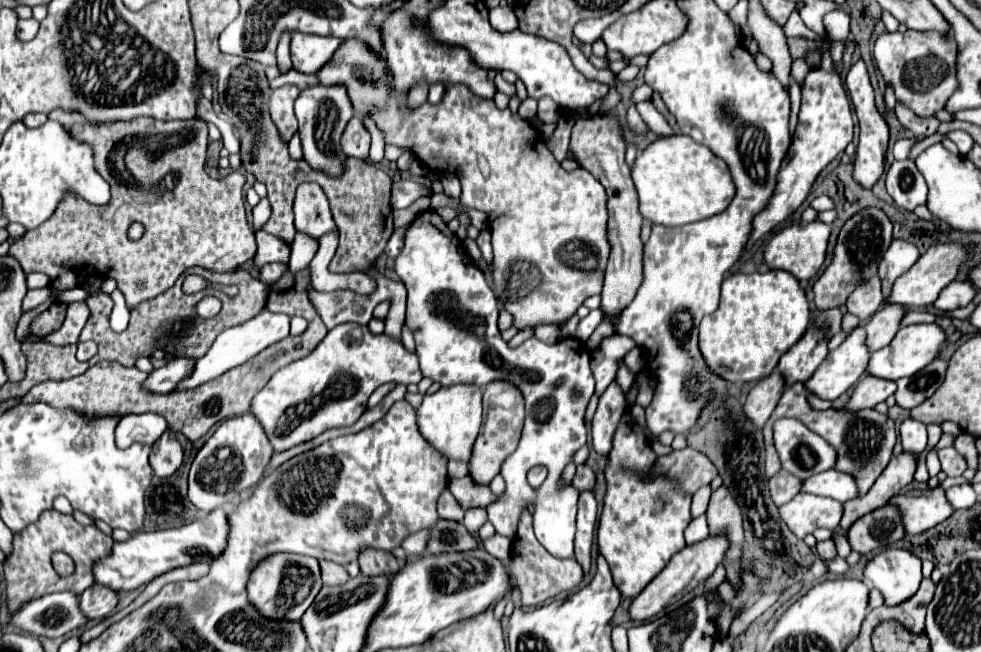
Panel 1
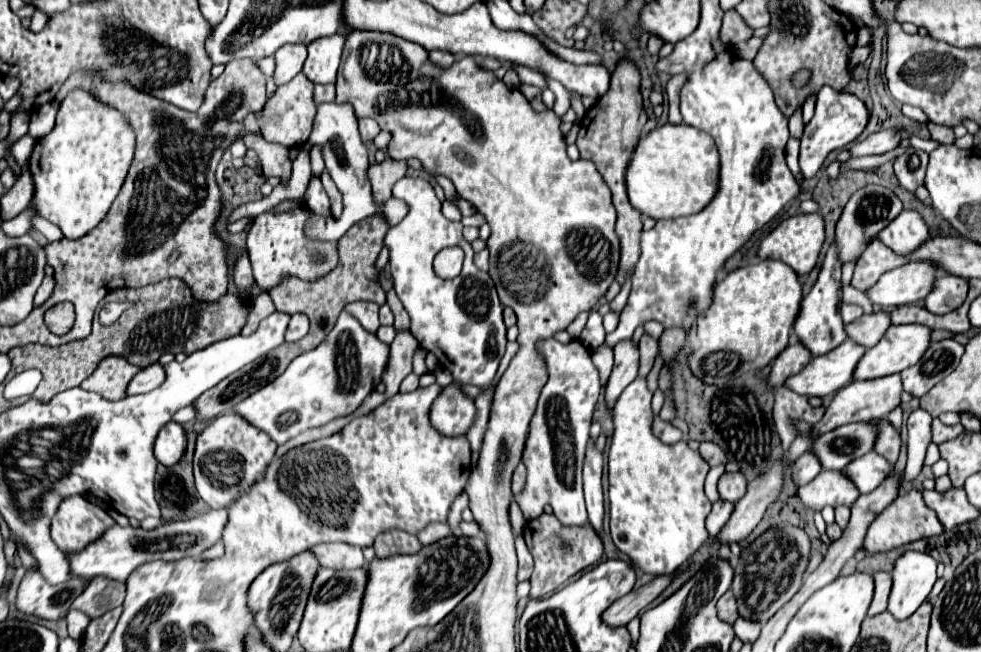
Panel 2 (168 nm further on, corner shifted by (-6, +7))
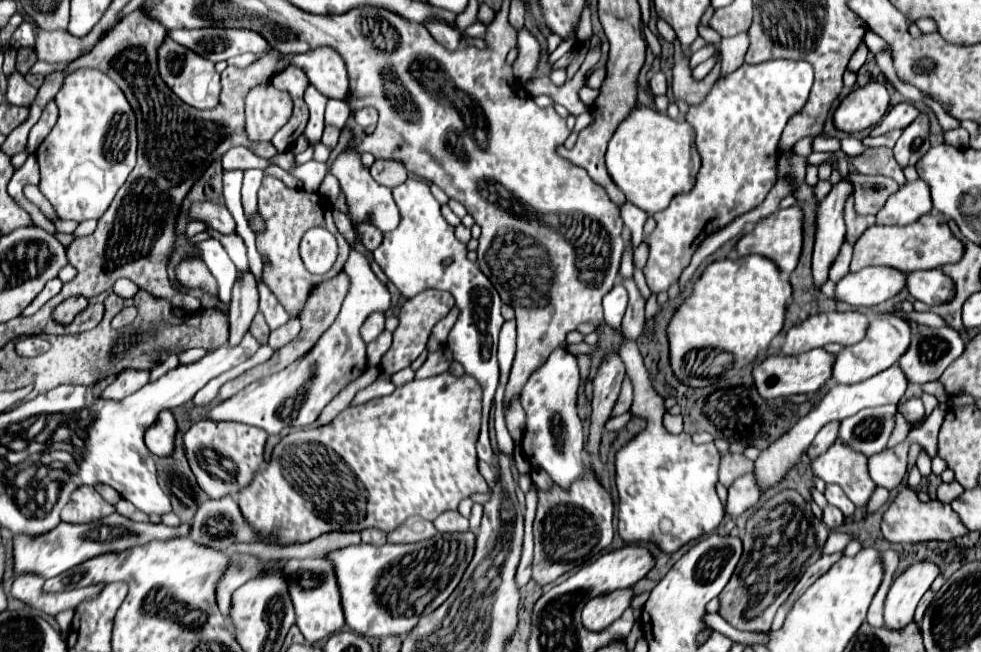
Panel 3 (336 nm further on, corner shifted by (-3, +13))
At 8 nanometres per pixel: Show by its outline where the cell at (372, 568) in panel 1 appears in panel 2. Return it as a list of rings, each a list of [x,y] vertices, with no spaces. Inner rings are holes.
[[[391,530],[379,534],[375,538],[373,548],[379,558],[387,558],[393,554],[415,554],[423,548],[423,544],[415,534],[407,534],[403,530]]]

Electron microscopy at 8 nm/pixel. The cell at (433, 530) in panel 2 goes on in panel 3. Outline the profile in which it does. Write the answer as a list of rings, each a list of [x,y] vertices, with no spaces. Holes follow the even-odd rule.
[[[444,512],[434,520],[434,528],[438,532],[464,532],[468,530],[468,518],[454,512]]]

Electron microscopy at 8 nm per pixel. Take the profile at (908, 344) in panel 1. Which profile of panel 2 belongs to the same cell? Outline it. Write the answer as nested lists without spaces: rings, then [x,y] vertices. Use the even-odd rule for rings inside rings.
[[[921,324],[889,326],[889,330],[885,332],[885,336],[873,348],[869,348],[863,354],[863,358],[855,366],[853,380],[865,380],[865,378],[873,380],[873,378],[881,378],[881,376],[903,372],[905,368],[909,368],[909,366],[913,366],[913,364],[919,362],[919,358],[923,356],[923,352],[929,348],[929,340],[931,340],[931,330],[927,326],[921,326]]]

